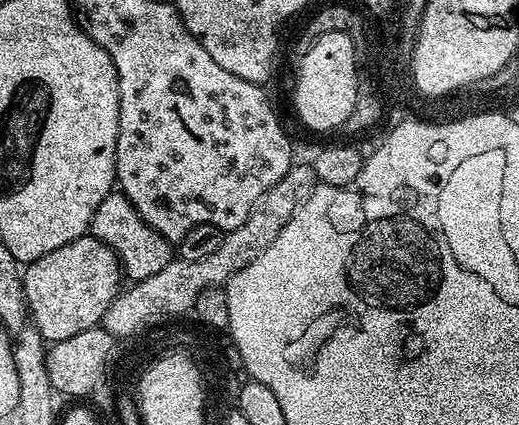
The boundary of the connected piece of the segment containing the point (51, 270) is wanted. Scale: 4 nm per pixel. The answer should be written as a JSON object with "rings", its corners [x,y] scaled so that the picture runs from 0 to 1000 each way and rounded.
{"rings":[[[179,555],[139,565],[123,574],[123,584],[108,584],[92,593],[92,602],[77,602],[77,612],[56,619],[42,635],[42,675],[56,755],[91,809],[131,800],[131,791],[146,791],[146,781],[162,781],[195,760],[200,734],[208,734],[212,711],[231,689],[237,664],[235,624],[227,619],[227,605],[216,593],[216,584],[208,584]]]}

